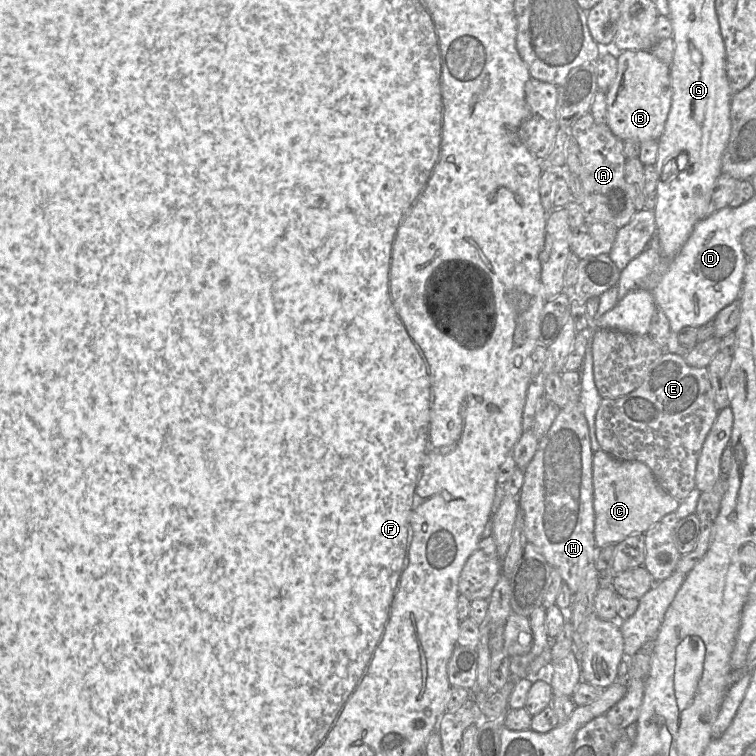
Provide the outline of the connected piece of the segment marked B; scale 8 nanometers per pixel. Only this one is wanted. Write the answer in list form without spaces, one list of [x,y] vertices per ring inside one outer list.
[[[649,50],[622,51],[617,58],[617,75],[605,92],[608,127],[622,141],[634,140],[640,143],[648,140],[658,141],[661,137],[672,104],[672,85],[670,66],[657,59]]]

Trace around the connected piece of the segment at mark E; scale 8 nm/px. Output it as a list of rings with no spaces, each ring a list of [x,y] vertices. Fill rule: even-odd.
[[[665,352],[652,365],[644,382],[637,389],[619,398],[602,399],[595,420],[596,438],[601,450],[612,457],[645,463],[659,485],[678,501],[682,501],[696,487],[698,458],[718,413],[708,369],[691,367],[683,356]]]

